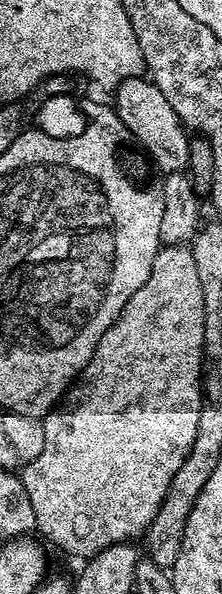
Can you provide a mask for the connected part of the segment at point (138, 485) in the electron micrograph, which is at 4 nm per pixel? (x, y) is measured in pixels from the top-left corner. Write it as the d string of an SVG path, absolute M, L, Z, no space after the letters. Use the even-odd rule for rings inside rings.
M163 245L159 254L153 259L153 271L149 271L149 279L145 279L145 283L141 283L141 287L137 287L133 299L129 299L129 303L125 303L119 318L111 324L109 331L105 331L105 335L101 335L101 339L97 343L97 351L93 351L93 355L86 367L83 368L82 373L75 378L55 408L42 418L45 427L45 451L41 451L41 455L37 455L37 459L26 462L21 469L23 486L29 495L29 503L33 503L35 527L40 538L48 537L57 548L64 549L71 557L90 559L101 551L105 551L105 547L131 543L146 534L147 528L153 523L153 519L169 491L169 483L173 483L173 475L177 475L177 470L180 469L181 463L185 463L185 459L193 447L193 439L197 439L197 423L201 419L204 398L204 339L205 299L201 291L201 278L197 276L197 259L193 259L187 245Z

